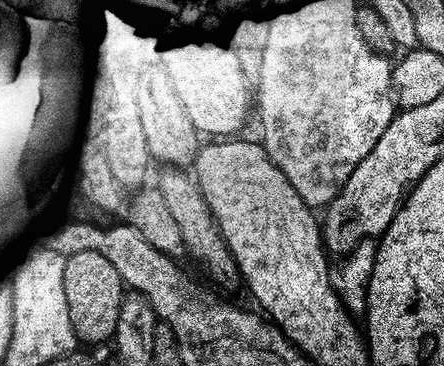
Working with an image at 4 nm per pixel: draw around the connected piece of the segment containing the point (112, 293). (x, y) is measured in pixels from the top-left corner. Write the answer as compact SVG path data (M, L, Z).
M96 251L67 257L65 264L66 303L70 322L81 345L104 344L115 337L118 316L126 299L126 285L110 260Z

